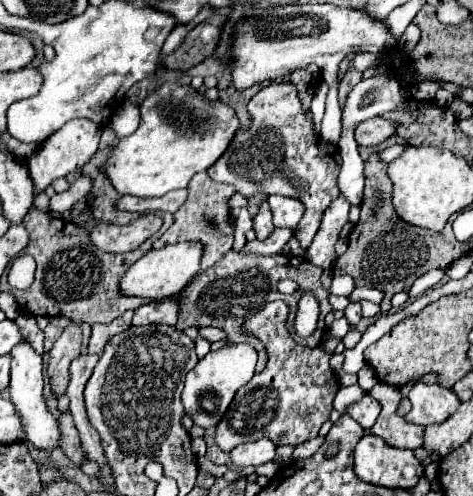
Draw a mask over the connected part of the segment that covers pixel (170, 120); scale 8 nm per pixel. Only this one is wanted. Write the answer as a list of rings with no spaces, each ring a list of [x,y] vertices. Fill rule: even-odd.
[[[168,81],[162,87],[158,87],[154,93],[150,93],[140,105],[140,115],[142,115],[140,127],[132,135],[118,141],[104,169],[108,179],[112,181],[112,185],[116,187],[120,195],[130,193],[136,197],[162,197],[168,191],[188,187],[190,179],[198,171],[206,171],[222,157],[222,151],[228,149],[228,145],[232,143],[240,127],[238,117],[232,107],[224,105],[218,99],[210,101],[202,93],[192,89],[190,85],[184,87],[176,81]]]

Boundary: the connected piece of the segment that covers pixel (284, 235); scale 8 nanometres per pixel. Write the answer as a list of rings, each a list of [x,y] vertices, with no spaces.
[[[276,227],[267,239],[263,241],[254,239],[247,242],[239,253],[254,253],[265,256],[280,254],[287,241],[293,236],[294,230]]]

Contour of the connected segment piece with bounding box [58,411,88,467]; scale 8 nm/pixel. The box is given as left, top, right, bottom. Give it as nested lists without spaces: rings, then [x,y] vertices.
[[[68,411],[60,413],[60,423],[62,423],[62,451],[66,453],[66,457],[76,465],[80,467],[86,459],[86,453],[82,449],[82,441],[80,441],[80,435],[78,435],[78,429],[74,427],[74,421],[72,421],[72,415]]]

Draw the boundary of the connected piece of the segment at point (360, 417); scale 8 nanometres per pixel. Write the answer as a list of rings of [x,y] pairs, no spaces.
[[[366,393],[358,403],[354,403],[354,405],[348,409],[350,417],[352,417],[354,421],[358,421],[364,429],[370,429],[370,427],[374,425],[376,417],[380,415],[380,411],[382,411],[380,403],[378,403],[376,399],[372,399],[368,393]]]

